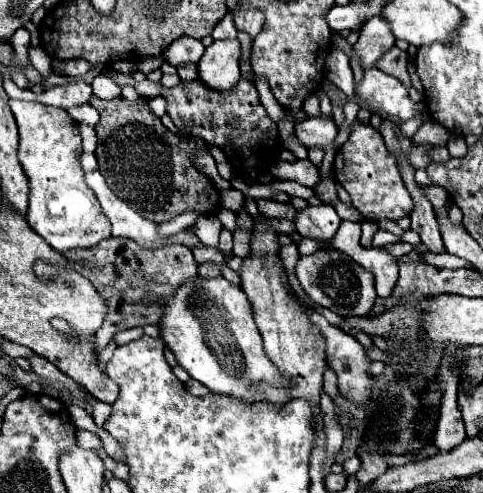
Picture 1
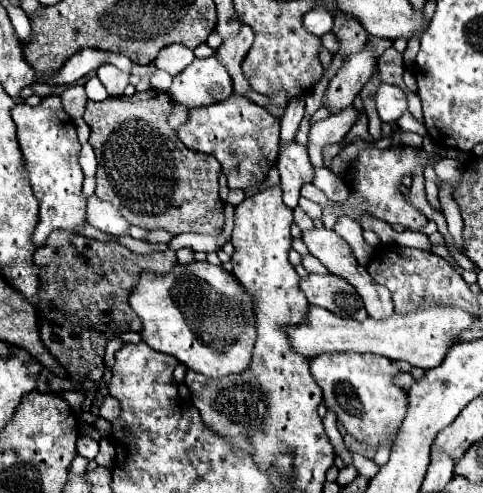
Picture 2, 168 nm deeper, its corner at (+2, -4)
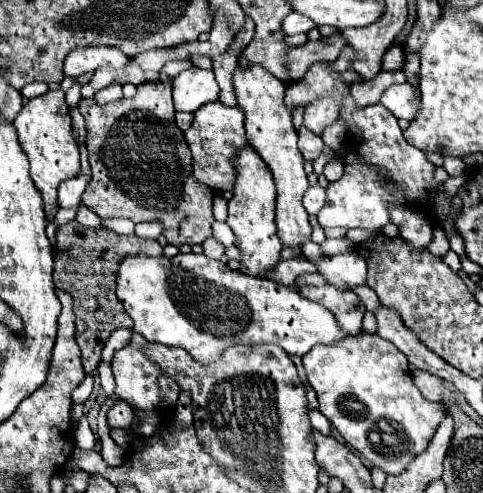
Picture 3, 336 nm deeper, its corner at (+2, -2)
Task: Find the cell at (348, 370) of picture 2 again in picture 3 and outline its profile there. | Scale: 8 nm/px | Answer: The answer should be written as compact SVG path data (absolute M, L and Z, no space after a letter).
M362 333L358 337L346 337L346 341L336 341L334 345L316 345L302 357L302 361L310 385L318 395L320 413L328 417L350 447L362 453L372 467L382 469L386 475L402 473L406 465L426 449L440 421L446 417L444 405L424 399L420 389L412 383L406 357L390 345L390 341L382 341L378 335Z

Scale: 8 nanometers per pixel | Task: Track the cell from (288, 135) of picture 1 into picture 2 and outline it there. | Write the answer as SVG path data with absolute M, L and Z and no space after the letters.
M326 167L314 168L312 184L321 189L332 201L345 202L350 194L348 186L345 186L341 177Z

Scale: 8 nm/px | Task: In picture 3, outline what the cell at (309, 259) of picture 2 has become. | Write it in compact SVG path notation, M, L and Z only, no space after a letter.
M363 285L352 288L352 290L360 297L366 307L366 310L375 313L380 302L376 293L372 289L367 285Z

